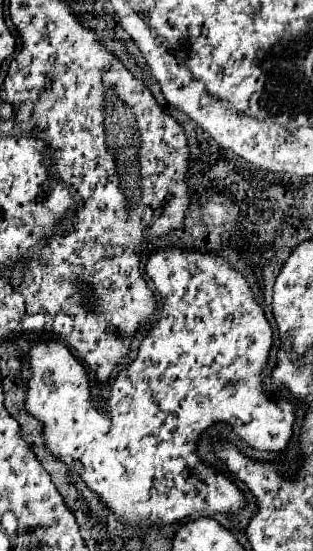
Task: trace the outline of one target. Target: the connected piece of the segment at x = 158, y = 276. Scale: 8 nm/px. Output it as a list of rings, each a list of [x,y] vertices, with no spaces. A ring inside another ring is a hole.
[[[162,248],[162,250],[156,250],[156,252],[150,254],[150,258],[148,258],[146,263],[146,273],[162,297],[161,306],[159,309],[156,309],[154,316],[150,318],[150,326],[147,329],[146,338],[140,344],[136,360],[116,376],[116,380],[112,384],[112,392],[108,396],[108,402],[104,400],[104,410],[100,408],[100,404],[92,406],[90,388],[88,388],[88,376],[84,372],[84,366],[60,342],[36,342],[32,346],[32,352],[30,352],[32,378],[28,382],[26,410],[44,424],[42,432],[44,432],[44,440],[46,440],[48,448],[56,456],[60,456],[62,462],[66,462],[68,466],[76,466],[77,473],[88,484],[88,488],[94,490],[102,498],[102,502],[118,518],[122,518],[126,522],[140,524],[142,528],[150,528],[150,526],[164,526],[164,524],[172,524],[172,522],[184,520],[186,516],[190,516],[194,512],[236,512],[236,510],[240,510],[240,508],[246,506],[242,492],[226,476],[216,474],[216,470],[212,466],[206,466],[206,464],[200,462],[200,458],[196,458],[196,454],[194,454],[194,442],[214,422],[226,422],[226,424],[230,424],[234,428],[234,432],[238,434],[240,440],[248,442],[250,446],[254,446],[258,450],[282,452],[286,448],[286,444],[288,444],[288,440],[292,436],[294,404],[284,402],[284,410],[282,410],[282,406],[278,406],[276,402],[272,402],[270,398],[266,398],[264,386],[260,382],[260,370],[266,366],[268,350],[272,348],[272,328],[270,328],[270,324],[268,324],[262,308],[258,306],[258,302],[252,298],[248,282],[228,262],[224,262],[222,258],[216,258],[216,256],[210,256],[210,254],[180,252],[180,250],[174,250],[174,248]]]

